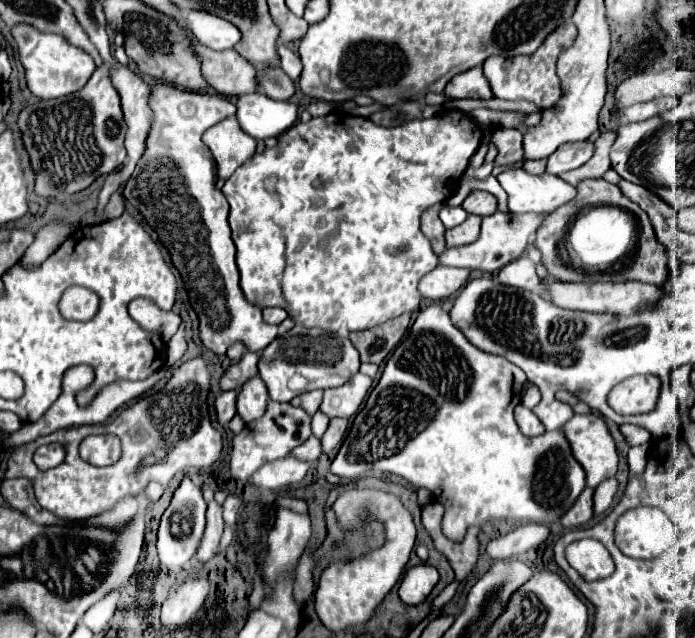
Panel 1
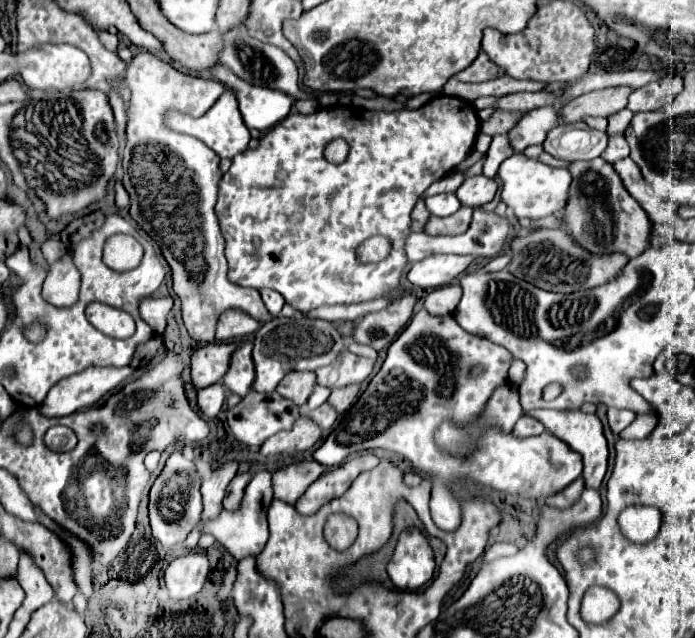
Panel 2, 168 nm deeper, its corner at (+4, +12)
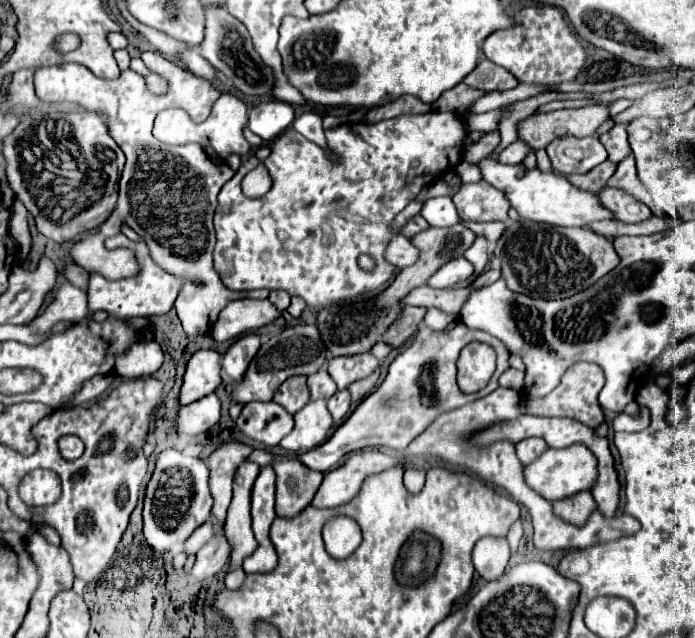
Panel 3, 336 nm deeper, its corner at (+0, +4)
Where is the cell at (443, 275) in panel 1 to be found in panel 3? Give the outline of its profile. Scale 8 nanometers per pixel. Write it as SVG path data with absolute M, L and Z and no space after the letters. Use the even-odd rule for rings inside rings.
M463 256L449 260L447 264L443 264L429 280L427 286L431 288L453 288L461 282L465 282L467 278L473 276L473 266L471 262L467 262Z

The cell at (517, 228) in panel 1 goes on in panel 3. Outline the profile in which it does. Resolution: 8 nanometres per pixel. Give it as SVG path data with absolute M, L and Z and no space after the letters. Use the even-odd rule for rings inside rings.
M397 234L391 244L389 250L385 250L385 258L395 264L397 268L407 268L413 266L419 258L419 250L413 246L413 242L409 238L405 238L403 234Z

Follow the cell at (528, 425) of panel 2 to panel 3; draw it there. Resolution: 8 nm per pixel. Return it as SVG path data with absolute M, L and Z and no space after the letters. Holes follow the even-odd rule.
M525 438L517 444L517 456L521 460L521 464L529 464L533 462L543 450L547 448L547 442L543 438Z

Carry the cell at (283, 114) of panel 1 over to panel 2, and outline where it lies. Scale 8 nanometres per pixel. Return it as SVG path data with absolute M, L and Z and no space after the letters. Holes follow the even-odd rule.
M217 64L217 68L211 68L209 72L213 74L215 80L237 92L239 110L249 128L265 132L275 124L279 124L293 108L293 98L287 96L285 92L247 84L221 64Z

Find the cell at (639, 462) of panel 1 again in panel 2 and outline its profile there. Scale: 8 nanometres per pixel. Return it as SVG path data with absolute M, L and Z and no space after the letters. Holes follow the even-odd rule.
M653 412L647 414L637 414L635 420L619 434L621 438L647 438L647 434L651 434L651 430L657 424L657 416Z

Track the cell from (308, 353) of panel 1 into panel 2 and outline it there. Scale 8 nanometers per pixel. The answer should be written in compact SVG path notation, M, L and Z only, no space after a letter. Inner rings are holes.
M299 312L293 318L277 316L269 324L263 324L255 334L253 390L273 392L285 374L293 370L317 370L321 366L327 366L339 356L343 348L345 348L345 342L341 334L327 320L313 320Z

